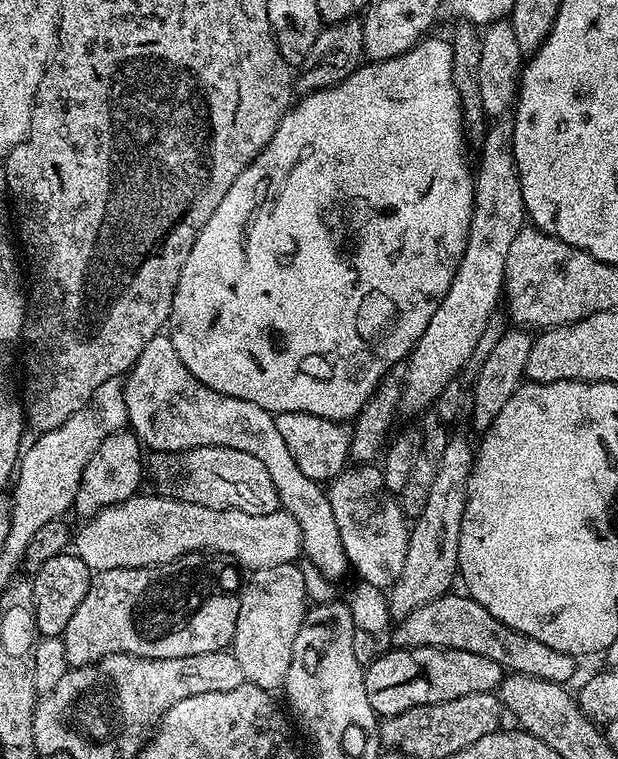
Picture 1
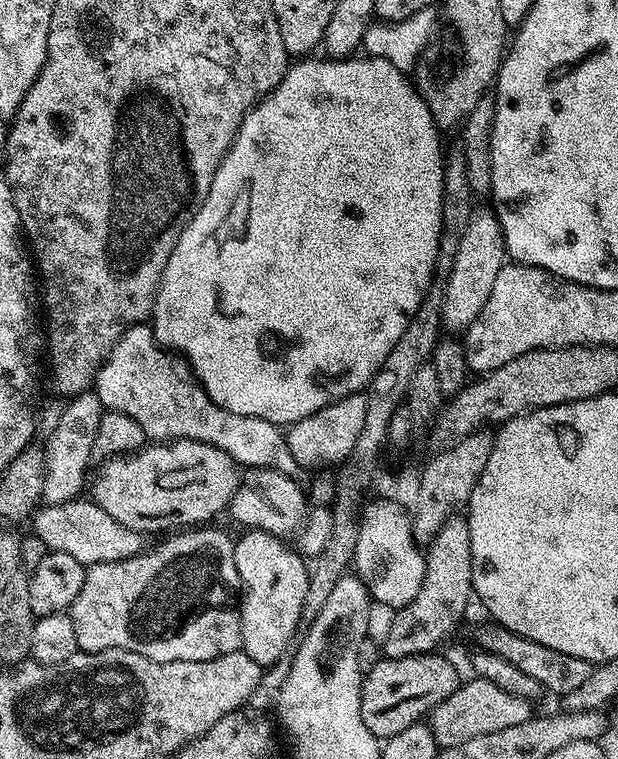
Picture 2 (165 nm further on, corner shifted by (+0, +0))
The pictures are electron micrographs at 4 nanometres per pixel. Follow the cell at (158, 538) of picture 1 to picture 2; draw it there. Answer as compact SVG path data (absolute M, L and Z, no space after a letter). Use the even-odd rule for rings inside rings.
M88 498L45 505L35 511L33 518L33 533L42 538L51 551L71 554L86 566L102 561L121 560L127 551L125 548L130 544L122 534L123 529L110 518L110 514Z

